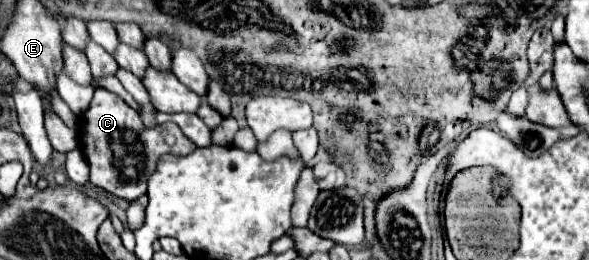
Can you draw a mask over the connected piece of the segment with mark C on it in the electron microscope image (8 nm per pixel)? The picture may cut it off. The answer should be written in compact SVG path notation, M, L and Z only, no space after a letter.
M95 89L89 109L79 119L79 141L91 165L91 183L127 201L135 201L147 193L149 175L153 175L161 155L189 155L197 149L197 145L183 135L177 123L169 121L155 129L147 129L141 123L139 113L107 89Z

